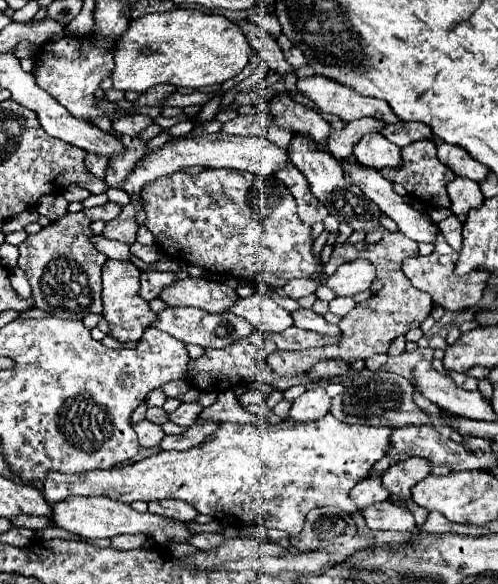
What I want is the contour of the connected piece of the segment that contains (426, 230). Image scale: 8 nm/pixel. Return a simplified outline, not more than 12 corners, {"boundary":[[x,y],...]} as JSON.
{"boundary":[[342,161],[344,177],[398,223],[406,237],[434,243],[436,227],[394,193],[378,169]]}

